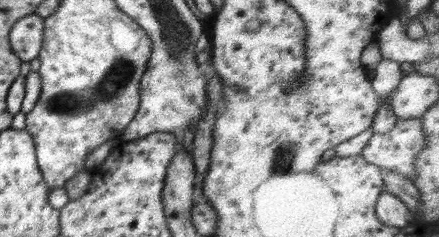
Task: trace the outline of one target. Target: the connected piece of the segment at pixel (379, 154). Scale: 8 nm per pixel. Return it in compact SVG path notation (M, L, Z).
M420 117L396 120L392 130L371 136L362 150L362 157L382 170L393 170L413 181L416 176L414 161L423 146Z

